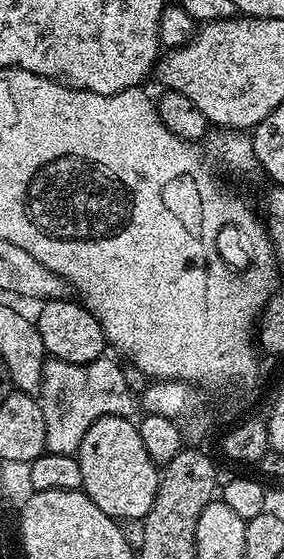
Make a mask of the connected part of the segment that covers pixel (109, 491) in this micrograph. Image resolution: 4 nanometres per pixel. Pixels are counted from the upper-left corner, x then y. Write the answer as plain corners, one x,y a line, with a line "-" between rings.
103,416
86,430
82,446
75,457
82,466
82,491
106,515
117,522
124,520
143,521
144,516
154,506
158,494
161,469
146,454
142,446
139,427
126,416

